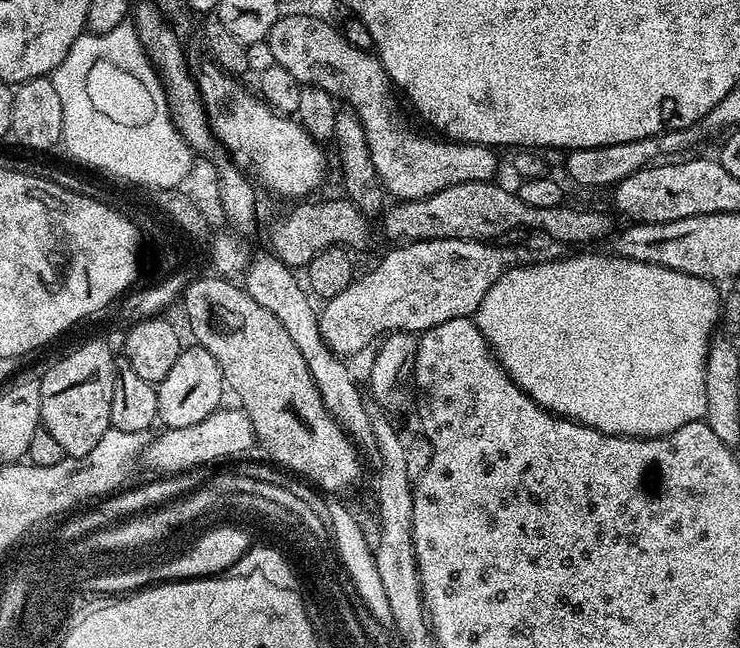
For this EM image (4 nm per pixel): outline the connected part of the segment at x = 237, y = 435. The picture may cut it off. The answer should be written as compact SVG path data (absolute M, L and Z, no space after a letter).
M234 407L216 409L202 422L194 426L178 427L161 431L160 436L154 436L150 444L159 447L160 462L156 472L159 475L179 475L182 472L200 468L206 462L234 456L255 445L253 424L245 415L243 409Z

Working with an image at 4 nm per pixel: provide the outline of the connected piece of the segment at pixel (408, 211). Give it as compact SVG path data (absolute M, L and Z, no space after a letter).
M493 181L460 183L447 187L426 199L399 201L383 213L384 230L392 238L413 240L482 240L501 239L506 232L518 227L533 226L531 218L537 211L522 202L519 193L508 191Z

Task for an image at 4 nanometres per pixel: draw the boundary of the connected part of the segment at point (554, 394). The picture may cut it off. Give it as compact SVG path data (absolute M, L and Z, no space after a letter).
M592 250L581 251L584 252L581 256L568 254L559 260L551 260L549 264L526 264L522 268L512 268L502 274L502 278L494 282L494 286L490 286L486 298L482 298L478 310L474 313L474 322L488 340L488 347L492 349L496 361L534 403L551 415L574 420L577 424L604 432L607 436L665 436L690 422L704 420L708 349L713 339L712 331L716 328L716 320L718 324L722 316L722 292L716 289L719 287L713 281L663 268L661 264L627 260L625 256L615 254L599 256L596 252L588 251Z

